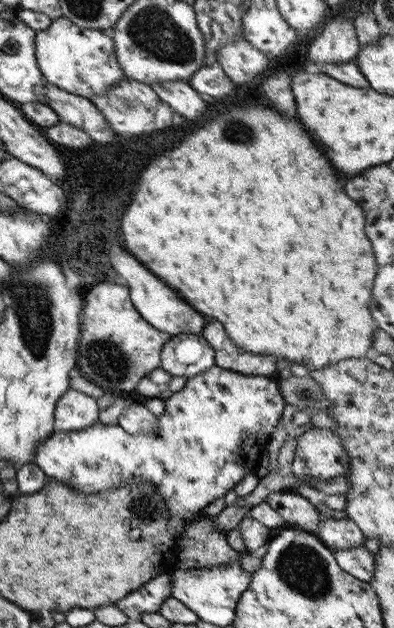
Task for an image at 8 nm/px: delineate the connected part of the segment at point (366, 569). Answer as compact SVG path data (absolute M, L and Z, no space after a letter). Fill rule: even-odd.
M354 546L348 548L348 551L340 551L341 549L331 550L334 560L338 563L338 567L363 582L370 581L374 575L374 561L371 555L364 546Z

